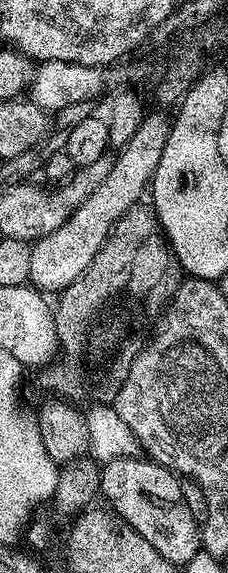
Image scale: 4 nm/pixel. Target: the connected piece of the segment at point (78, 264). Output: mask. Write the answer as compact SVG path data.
M148 112L144 116L141 127L137 127L137 132L133 134L133 139L125 143L118 150L119 158L114 158L109 175L73 211L73 215L57 231L49 235L40 237L31 246L32 262L51 261L55 269L59 269L55 281L59 287L66 286L68 282L85 272L93 263L93 259L99 254L100 249L107 242L111 235L112 228L119 216L129 207L140 204L142 195L151 184L151 177L157 171L157 163L161 163L161 155L165 155L165 143L169 143L169 131L171 130L172 118L158 117L157 114Z

